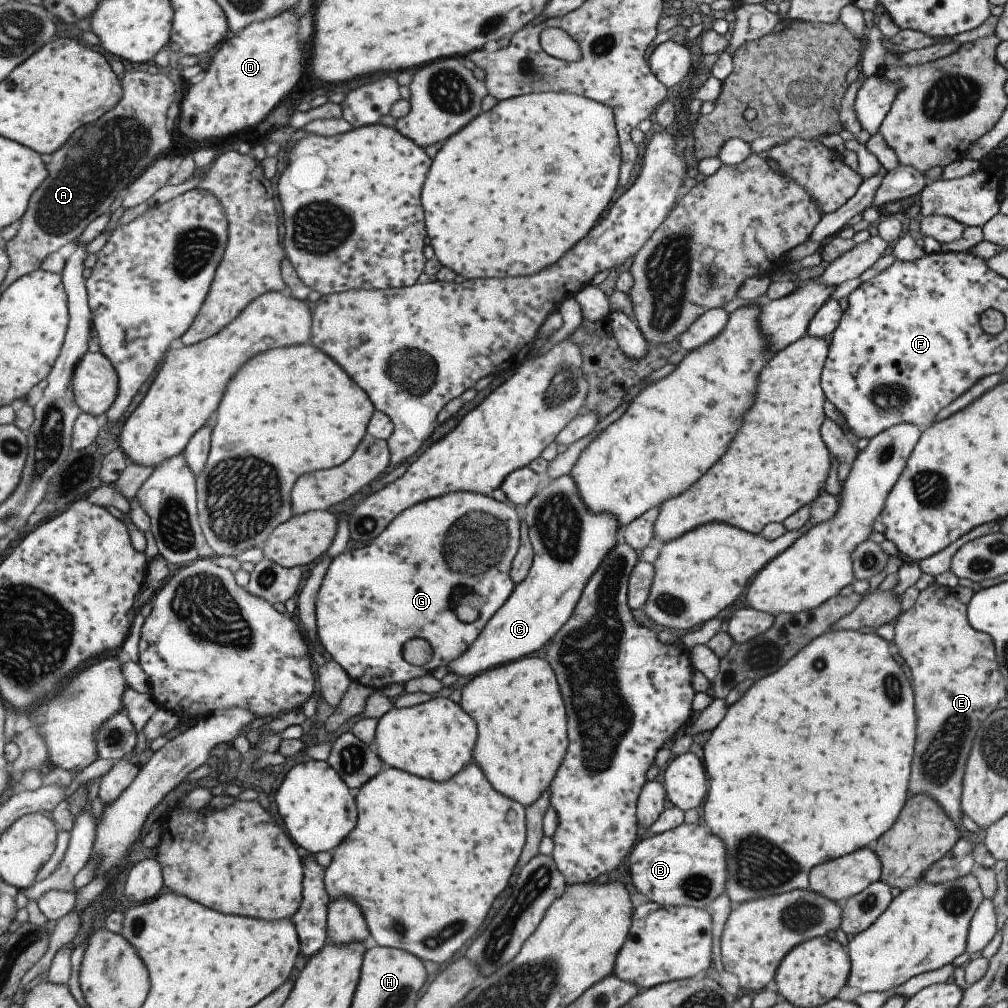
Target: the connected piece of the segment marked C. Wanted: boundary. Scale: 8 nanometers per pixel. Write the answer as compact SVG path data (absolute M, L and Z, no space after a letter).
M569 474L555 479L545 479L545 486L536 490L524 505L524 523L527 538L532 546L531 566L525 578L513 587L509 598L487 621L479 636L461 656L447 664L449 672L457 676L463 676L463 678L475 676L494 666L520 659L521 656L527 656L531 652L537 652L567 622L581 596L585 583L597 570L601 559L620 539L617 519L611 513L592 513L581 500L577 487Z

